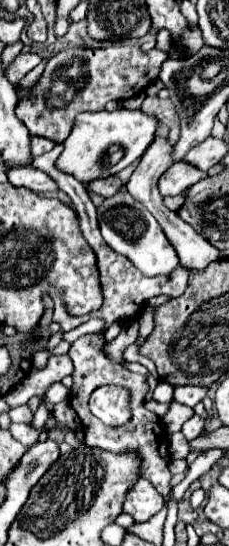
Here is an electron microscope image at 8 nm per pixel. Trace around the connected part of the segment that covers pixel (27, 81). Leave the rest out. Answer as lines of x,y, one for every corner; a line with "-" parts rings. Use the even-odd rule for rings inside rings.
43,59
42,62
33,70
31,70
18,84
16,85
16,91
20,90
20,88
26,88
28,86
33,86
43,73
48,59

